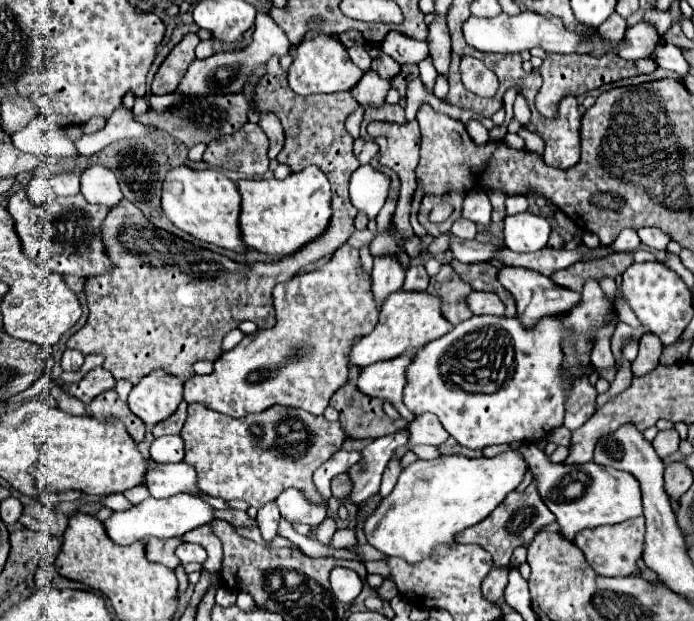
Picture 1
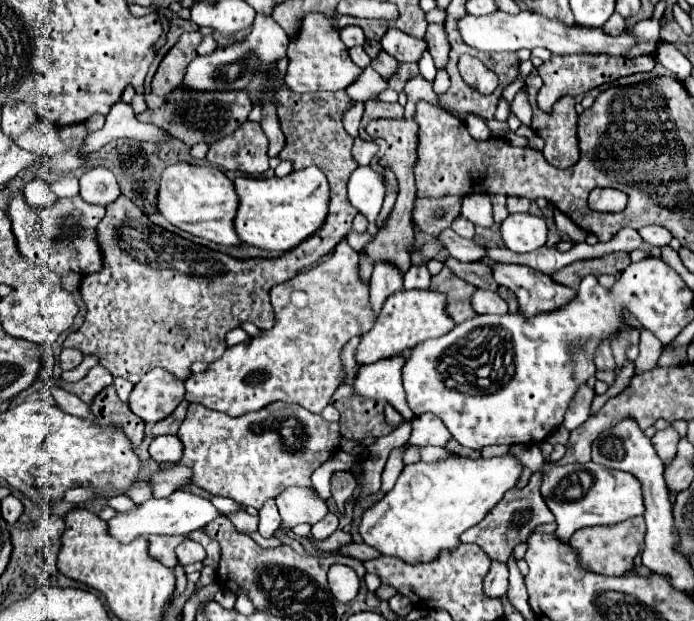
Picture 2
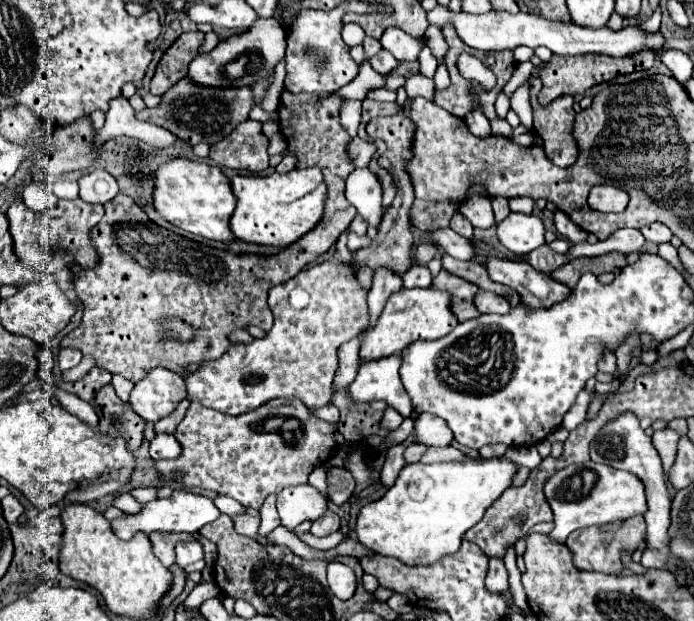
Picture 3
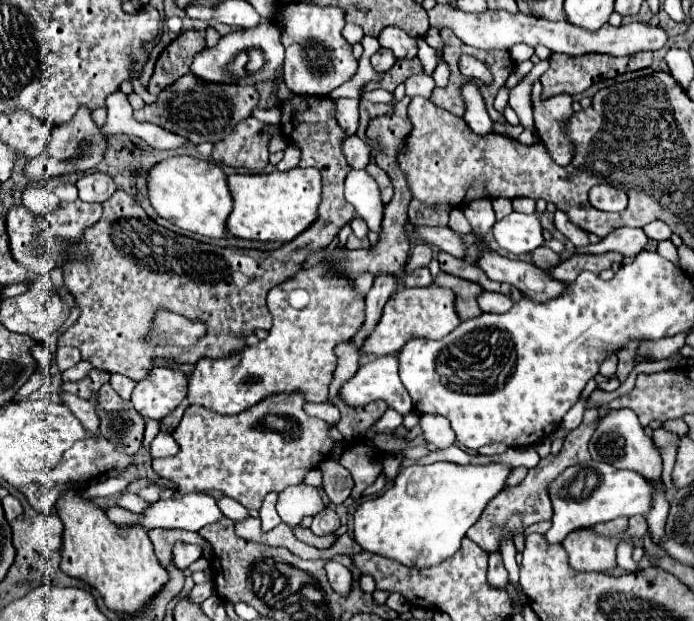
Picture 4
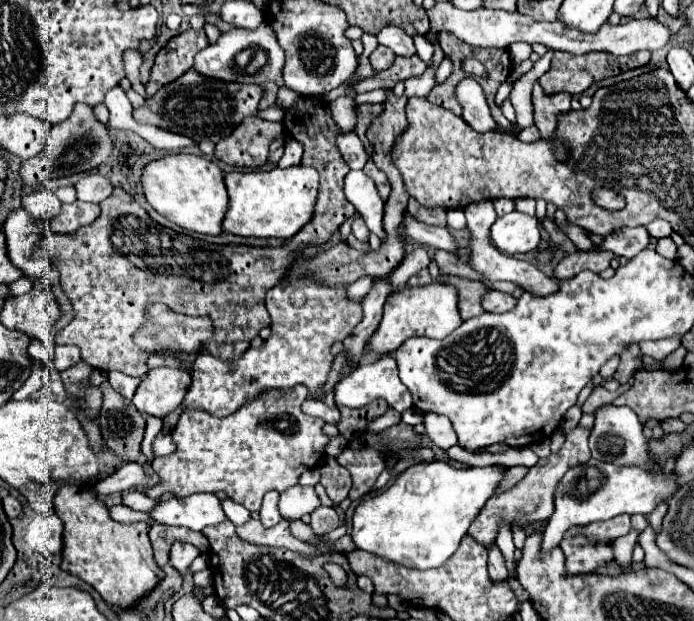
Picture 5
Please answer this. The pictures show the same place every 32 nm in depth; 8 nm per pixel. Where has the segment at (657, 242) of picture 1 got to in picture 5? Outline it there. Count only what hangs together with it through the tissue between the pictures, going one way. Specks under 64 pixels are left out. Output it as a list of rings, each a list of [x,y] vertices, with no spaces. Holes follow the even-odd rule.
[[[656,218],[656,220],[652,220],[652,222],[650,222],[646,228],[648,228],[650,236],[654,236],[654,238],[670,236],[670,232],[672,232],[672,226],[670,226],[670,222],[666,222],[666,220],[662,220],[662,218]]]

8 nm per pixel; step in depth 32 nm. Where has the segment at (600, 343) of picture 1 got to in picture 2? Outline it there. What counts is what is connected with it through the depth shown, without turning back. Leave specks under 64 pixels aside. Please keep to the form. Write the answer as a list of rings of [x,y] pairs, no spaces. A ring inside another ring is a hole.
[[[602,344],[602,346],[600,346],[600,350],[598,350],[598,354],[596,354],[596,366],[598,366],[598,370],[608,370],[608,372],[616,370],[614,356],[612,356],[608,344]]]

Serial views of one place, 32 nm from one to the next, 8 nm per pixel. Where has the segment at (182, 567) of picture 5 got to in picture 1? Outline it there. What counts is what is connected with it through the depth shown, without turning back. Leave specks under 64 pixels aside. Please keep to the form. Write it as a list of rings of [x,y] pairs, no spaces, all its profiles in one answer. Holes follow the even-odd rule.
[[[182,542],[178,548],[176,548],[176,556],[180,558],[182,564],[188,564],[188,562],[204,562],[206,560],[206,550],[200,546],[200,544],[192,544],[192,542]]]

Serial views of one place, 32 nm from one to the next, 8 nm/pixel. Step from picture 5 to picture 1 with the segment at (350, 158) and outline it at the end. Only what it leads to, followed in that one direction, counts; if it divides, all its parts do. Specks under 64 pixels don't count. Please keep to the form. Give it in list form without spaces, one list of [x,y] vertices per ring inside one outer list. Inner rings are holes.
[[[362,138],[354,140],[354,156],[358,158],[360,164],[370,164],[370,160],[378,154],[378,144],[374,140],[366,142]]]

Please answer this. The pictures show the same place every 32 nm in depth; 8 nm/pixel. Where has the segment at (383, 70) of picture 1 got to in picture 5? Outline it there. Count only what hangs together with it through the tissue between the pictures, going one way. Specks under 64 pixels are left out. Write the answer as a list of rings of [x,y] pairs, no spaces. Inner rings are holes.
[[[378,46],[372,54],[370,54],[370,64],[374,70],[386,70],[394,64],[394,58],[396,54],[390,52],[390,48],[384,48],[384,46]]]

